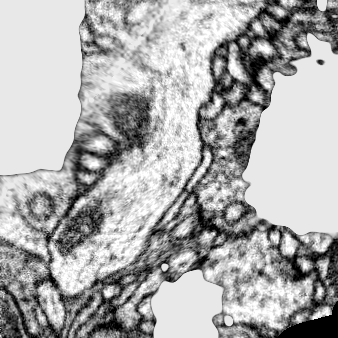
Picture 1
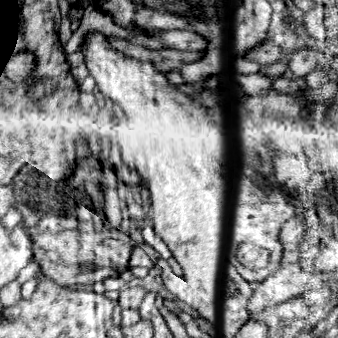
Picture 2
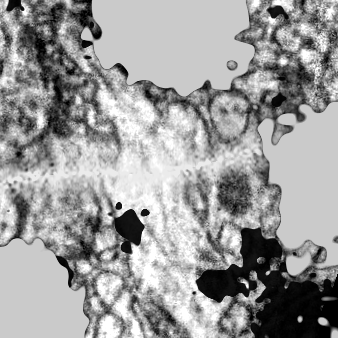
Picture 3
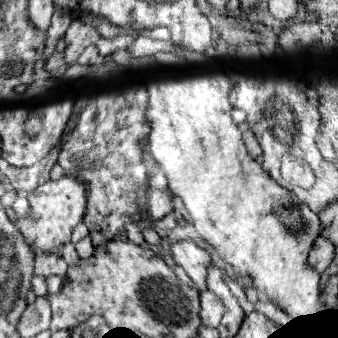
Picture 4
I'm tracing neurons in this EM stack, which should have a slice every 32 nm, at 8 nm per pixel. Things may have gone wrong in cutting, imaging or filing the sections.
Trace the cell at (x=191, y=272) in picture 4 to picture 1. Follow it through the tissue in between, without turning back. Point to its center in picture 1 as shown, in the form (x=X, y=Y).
(x=182, y=264)

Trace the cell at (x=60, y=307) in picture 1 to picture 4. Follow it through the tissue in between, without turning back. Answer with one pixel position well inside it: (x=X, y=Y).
(x=321, y=254)

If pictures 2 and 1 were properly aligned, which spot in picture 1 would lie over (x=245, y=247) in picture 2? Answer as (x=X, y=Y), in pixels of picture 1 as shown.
(x=47, y=198)

